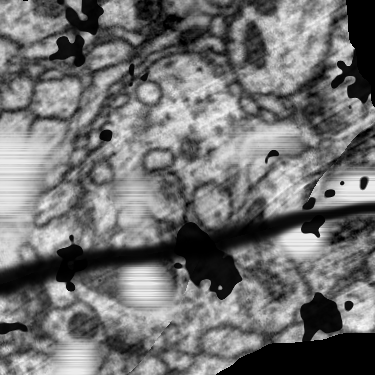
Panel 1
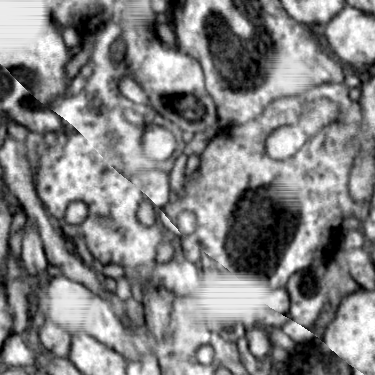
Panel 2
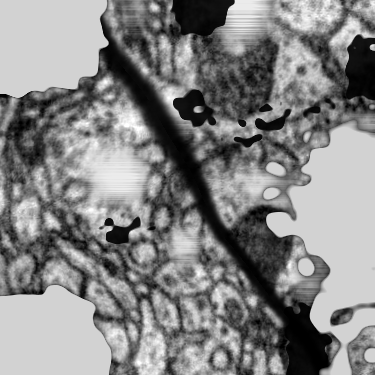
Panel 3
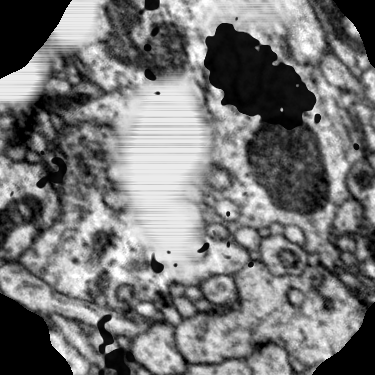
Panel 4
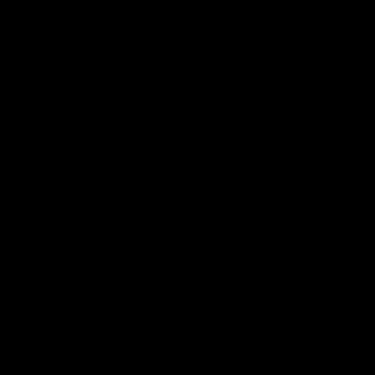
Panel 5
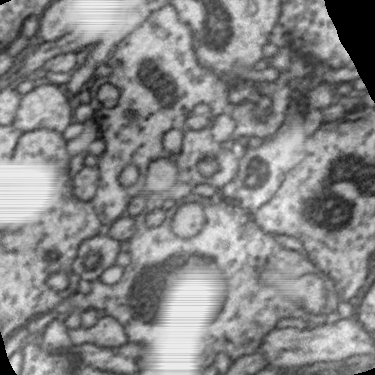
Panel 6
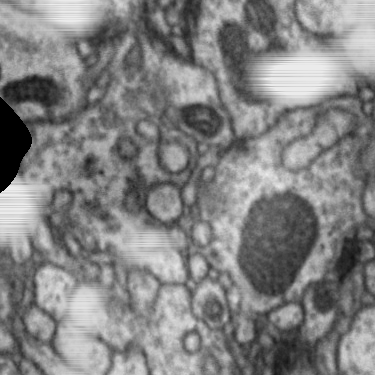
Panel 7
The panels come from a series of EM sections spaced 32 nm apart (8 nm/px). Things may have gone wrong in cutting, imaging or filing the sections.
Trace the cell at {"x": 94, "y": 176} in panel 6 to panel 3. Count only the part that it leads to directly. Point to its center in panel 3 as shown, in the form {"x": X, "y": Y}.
{"x": 166, "y": 309}

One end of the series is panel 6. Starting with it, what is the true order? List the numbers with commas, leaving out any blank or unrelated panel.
6, 4, 7, 2, 1, 3

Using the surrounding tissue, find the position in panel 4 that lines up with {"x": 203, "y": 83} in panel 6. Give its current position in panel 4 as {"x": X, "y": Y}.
{"x": 84, "y": 205}

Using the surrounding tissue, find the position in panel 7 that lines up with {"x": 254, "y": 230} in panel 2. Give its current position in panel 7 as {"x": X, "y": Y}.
{"x": 268, "y": 242}

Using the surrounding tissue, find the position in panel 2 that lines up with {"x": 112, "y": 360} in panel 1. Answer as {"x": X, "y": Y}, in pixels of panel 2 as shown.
{"x": 343, "y": 260}

